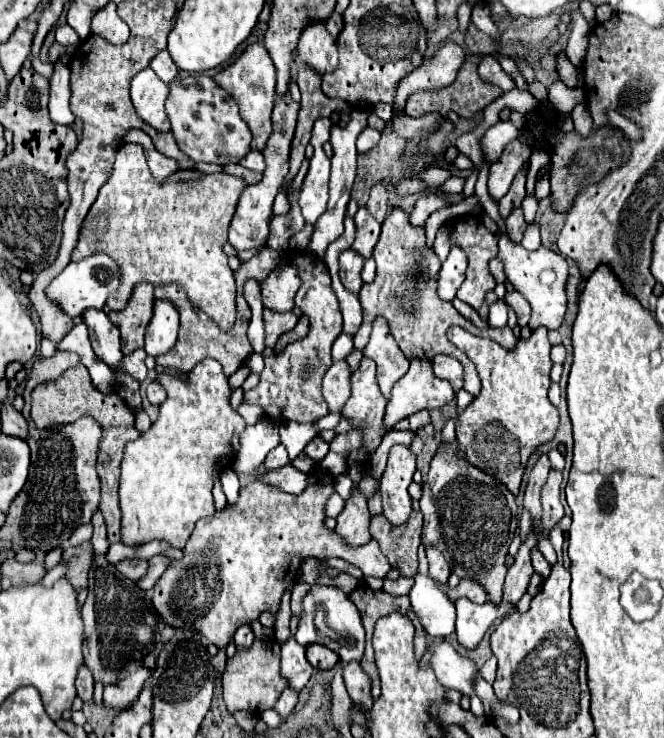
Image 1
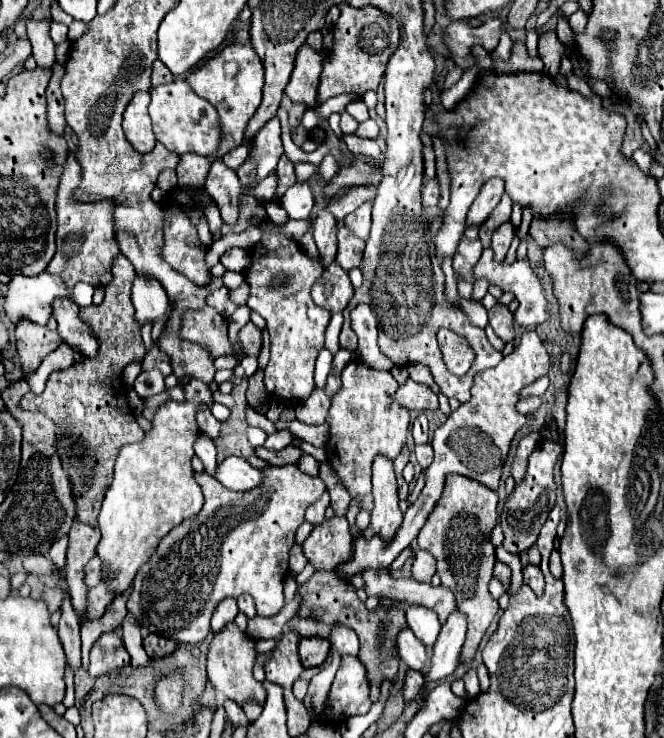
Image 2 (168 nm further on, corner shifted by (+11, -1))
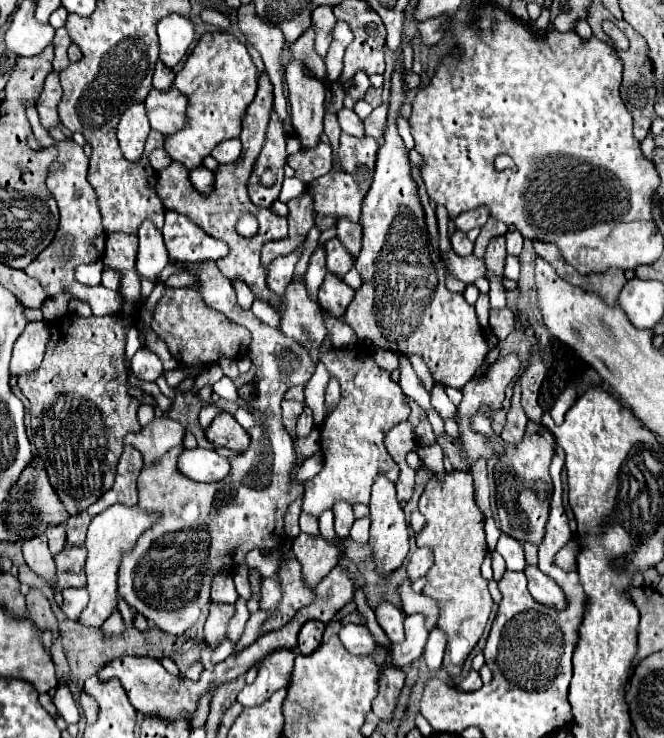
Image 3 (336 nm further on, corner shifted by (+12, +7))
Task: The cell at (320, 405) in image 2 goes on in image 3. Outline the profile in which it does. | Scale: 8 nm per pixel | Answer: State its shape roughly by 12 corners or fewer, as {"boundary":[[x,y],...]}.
{"boundary":[[304,407],[296,431],[300,437],[314,427],[312,409]]}

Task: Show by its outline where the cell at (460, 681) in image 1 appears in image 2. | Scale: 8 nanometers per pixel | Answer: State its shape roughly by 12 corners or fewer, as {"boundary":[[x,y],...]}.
{"boundary":[[413,631],[397,633],[397,651],[415,671],[429,659],[425,645]]}

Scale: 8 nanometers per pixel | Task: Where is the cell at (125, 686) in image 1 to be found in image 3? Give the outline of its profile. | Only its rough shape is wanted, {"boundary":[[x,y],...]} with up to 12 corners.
{"boundary":[[114,611],[100,631],[104,637],[120,637],[126,631],[122,615]]}

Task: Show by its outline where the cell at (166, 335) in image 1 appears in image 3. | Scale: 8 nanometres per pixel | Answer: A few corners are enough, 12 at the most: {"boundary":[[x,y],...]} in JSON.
{"boundary":[[152,223],[138,231],[136,271],[156,285],[170,263]]}

